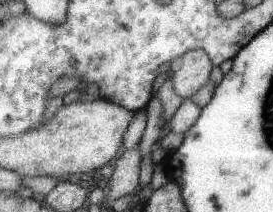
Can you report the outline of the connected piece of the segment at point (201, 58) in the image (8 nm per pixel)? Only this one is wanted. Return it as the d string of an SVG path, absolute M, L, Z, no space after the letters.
M188 50L174 65L172 77L176 93L185 100L191 98L210 81L214 65L204 50Z

